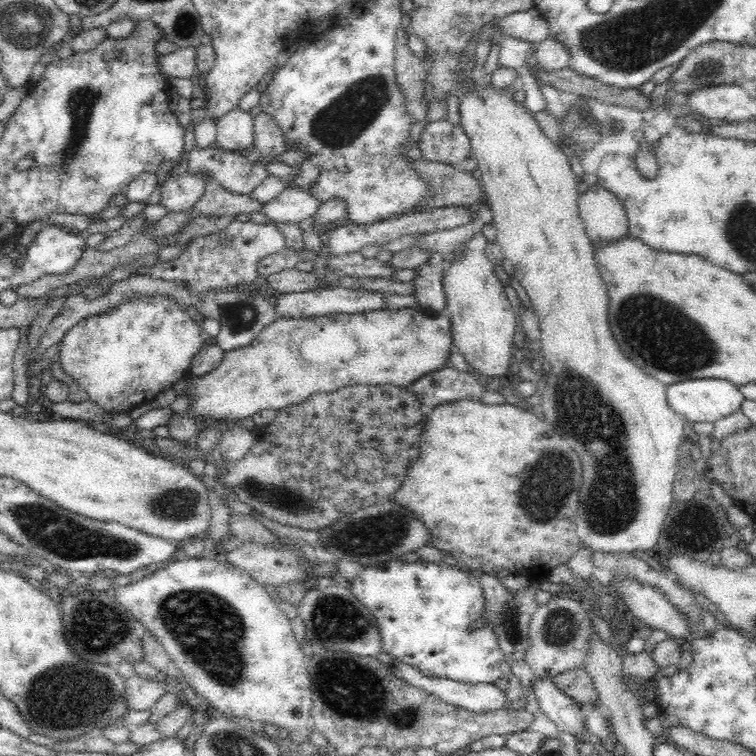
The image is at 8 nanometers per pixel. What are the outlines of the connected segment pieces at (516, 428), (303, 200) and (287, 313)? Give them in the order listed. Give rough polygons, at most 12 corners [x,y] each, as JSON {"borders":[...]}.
{"borders":[[[540,414],[425,415],[392,502],[460,567],[546,580],[582,464]],[[286,187],[262,203],[270,222],[291,225],[312,218],[318,199]],[[319,287],[277,294],[276,319],[384,308],[380,292]]]}

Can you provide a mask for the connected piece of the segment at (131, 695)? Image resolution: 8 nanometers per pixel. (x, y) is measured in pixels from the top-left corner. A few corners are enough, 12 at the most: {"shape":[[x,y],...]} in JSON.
{"shape":[[133,674],[122,701],[146,712],[162,698],[163,683]]}

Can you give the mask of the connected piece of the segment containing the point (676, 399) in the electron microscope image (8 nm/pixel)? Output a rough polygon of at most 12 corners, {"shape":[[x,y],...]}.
{"shape":[[701,378],[666,385],[670,408],[716,422],[744,402],[735,384]]}

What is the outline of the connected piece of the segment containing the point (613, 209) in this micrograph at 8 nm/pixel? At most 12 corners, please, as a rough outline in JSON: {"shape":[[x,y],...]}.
{"shape":[[597,182],[580,194],[593,244],[627,236],[622,203]]}

